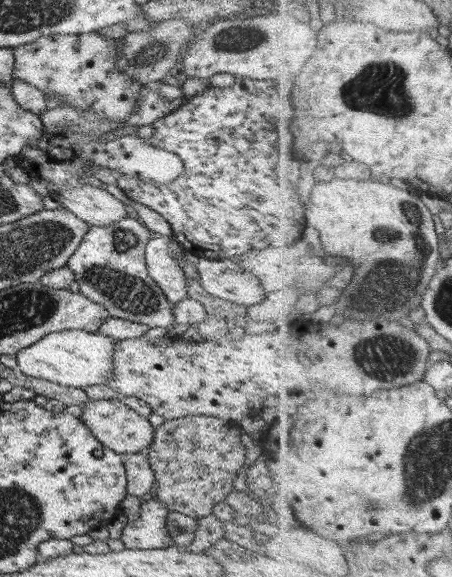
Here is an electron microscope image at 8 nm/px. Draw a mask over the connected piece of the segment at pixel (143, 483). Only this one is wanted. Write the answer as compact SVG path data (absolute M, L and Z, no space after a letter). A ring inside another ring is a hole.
M142 454L124 456L125 491L130 496L140 497L153 487L153 470Z

